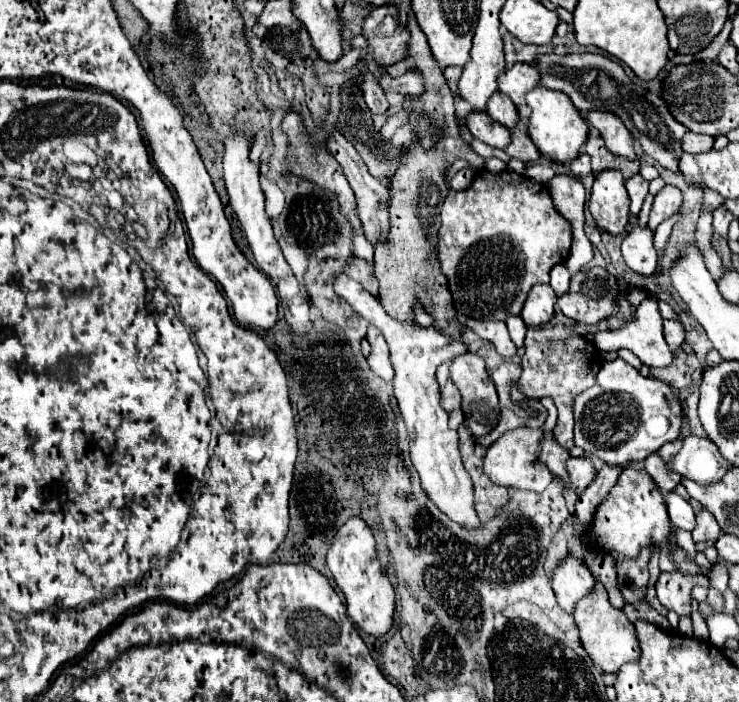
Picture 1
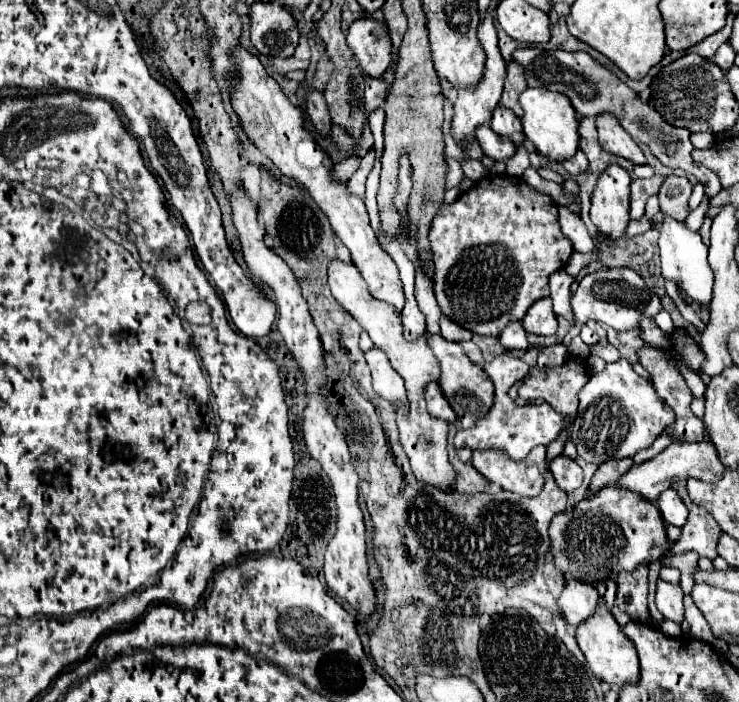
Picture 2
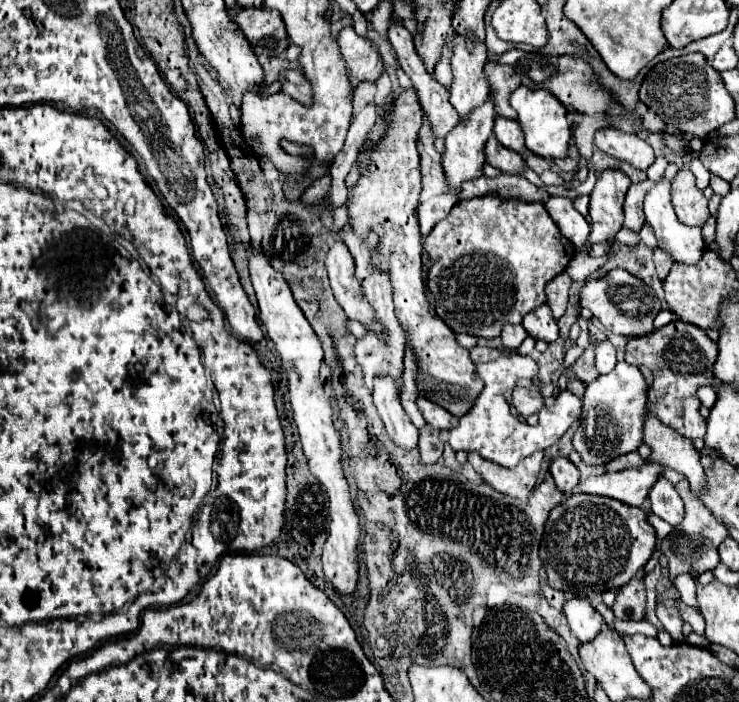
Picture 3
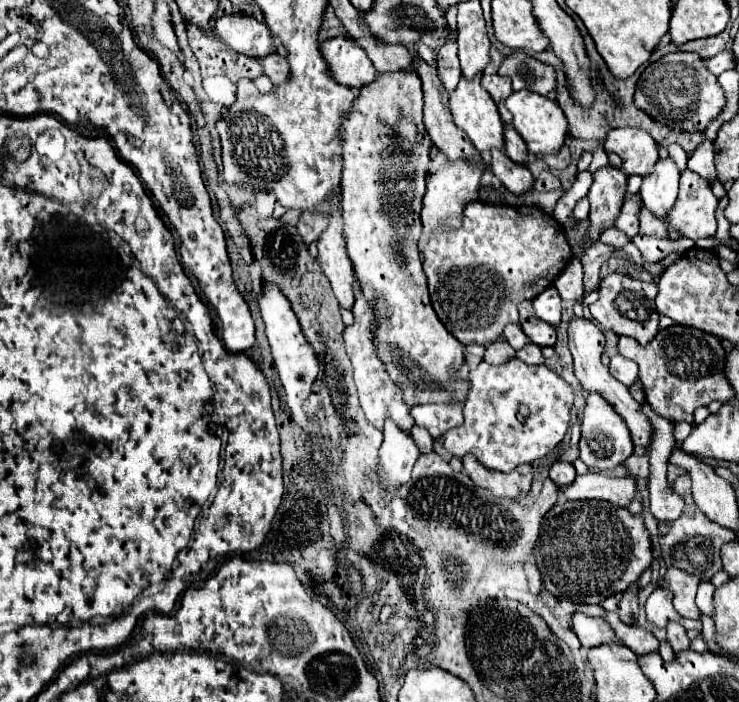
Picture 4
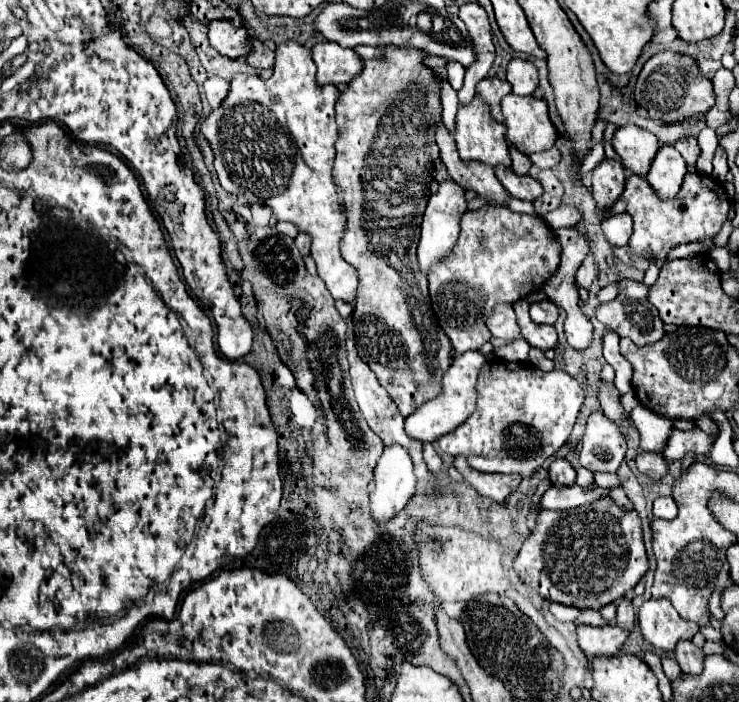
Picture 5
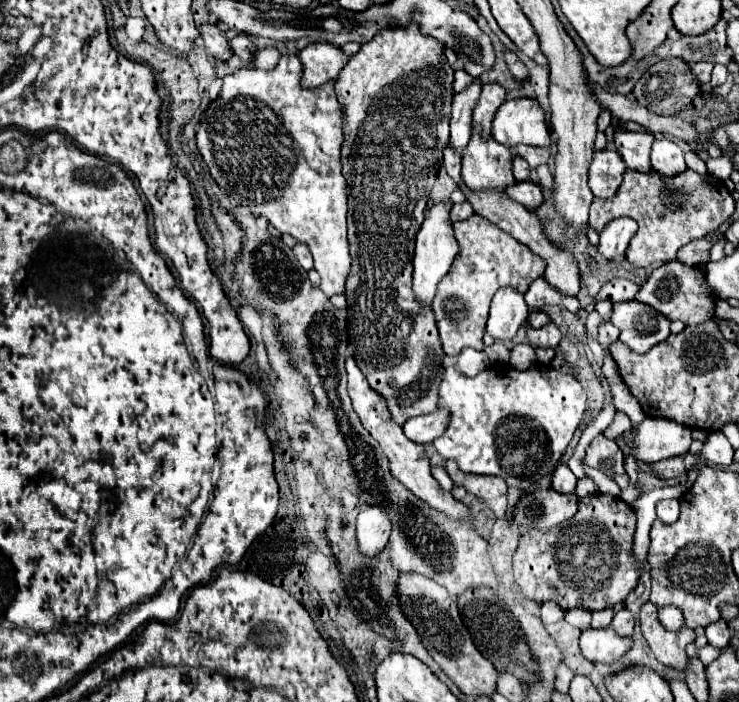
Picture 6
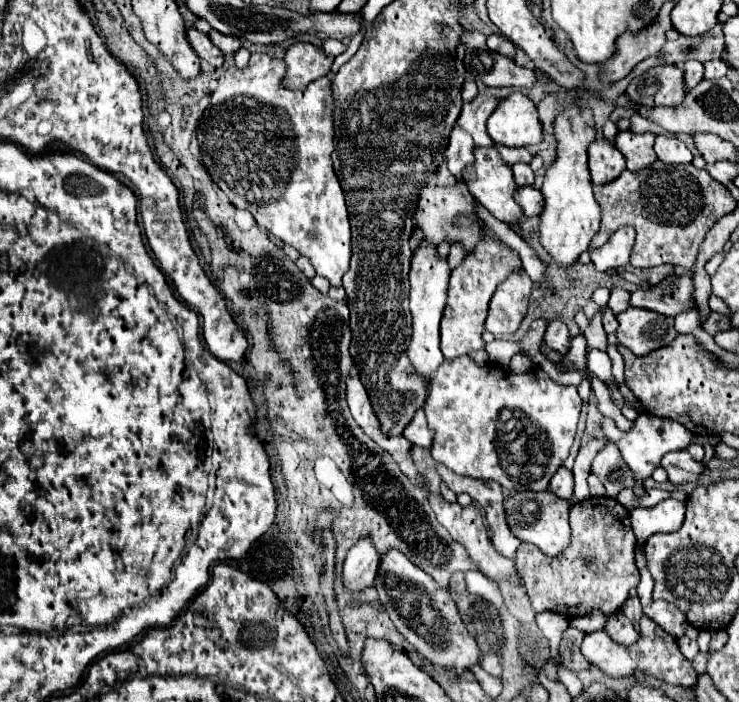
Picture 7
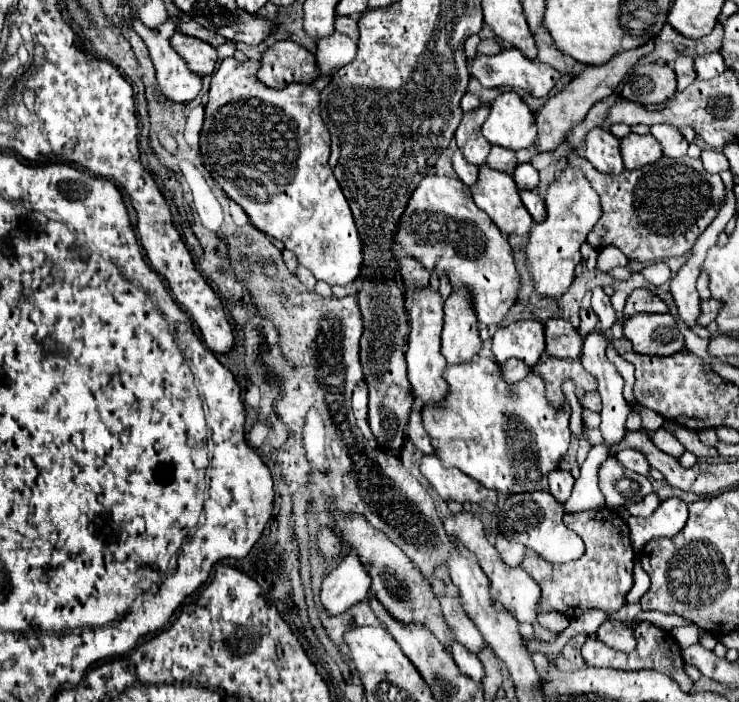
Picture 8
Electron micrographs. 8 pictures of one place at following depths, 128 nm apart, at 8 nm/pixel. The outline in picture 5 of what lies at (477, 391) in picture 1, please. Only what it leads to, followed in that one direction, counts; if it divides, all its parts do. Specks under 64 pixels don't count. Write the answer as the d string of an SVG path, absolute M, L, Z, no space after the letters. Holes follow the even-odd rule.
M380 48L384 52L382 60L366 60L364 62L364 70L360 76L356 76L346 90L342 92L338 104L336 104L336 124L338 124L338 140L336 140L336 164L334 164L334 182L338 186L338 196L342 198L342 212L346 218L346 228L344 228L344 236L340 242L340 250L342 250L342 258L346 262L350 262L356 270L358 270L358 296L354 302L354 336L358 342L358 354L360 358L366 360L366 364L374 370L374 374L378 376L380 384L388 390L388 394L392 396L392 400L396 402L400 414L406 418L410 416L418 406L422 406L424 402L436 398L442 390L442 376L444 372L450 368L452 364L452 344L450 338L446 336L446 332L440 328L440 324L434 318L434 312L430 308L430 296L428 296L428 278L426 274L422 274L418 260L416 260L416 246L418 246L418 238L420 238L420 220L426 208L426 200L430 196L430 178L434 172L434 160L440 156L438 154L438 144L434 138L426 138L428 134L434 134L436 130L436 122L442 116L442 104L440 104L440 80L434 76L434 70L424 68L422 66L422 58L426 54L422 54L422 50L410 50L410 48ZM412 126L416 126L416 134L422 138L410 138L410 130Z

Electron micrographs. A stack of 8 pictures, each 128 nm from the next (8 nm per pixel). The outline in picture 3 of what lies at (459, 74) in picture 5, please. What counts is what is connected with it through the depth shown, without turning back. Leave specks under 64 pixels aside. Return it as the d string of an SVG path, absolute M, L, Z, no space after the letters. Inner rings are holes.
M446 48L444 52L442 52L442 58L440 58L440 62L436 64L436 70L434 70L434 78L442 84L442 86L450 86L450 82L452 82L452 70L450 70L450 64L448 64L448 60L450 60L450 50Z

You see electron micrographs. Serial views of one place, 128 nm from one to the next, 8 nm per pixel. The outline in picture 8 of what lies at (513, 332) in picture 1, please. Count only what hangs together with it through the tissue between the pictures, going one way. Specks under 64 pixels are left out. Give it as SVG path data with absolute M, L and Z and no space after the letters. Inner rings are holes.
M422 178L400 218L396 242L408 254L416 256L430 272L438 276L448 272L454 288L466 286L476 302L474 310L478 320L486 326L500 324L518 298L520 276L512 246L488 214L474 204L470 188L464 186L464 182L458 182L458 178Z

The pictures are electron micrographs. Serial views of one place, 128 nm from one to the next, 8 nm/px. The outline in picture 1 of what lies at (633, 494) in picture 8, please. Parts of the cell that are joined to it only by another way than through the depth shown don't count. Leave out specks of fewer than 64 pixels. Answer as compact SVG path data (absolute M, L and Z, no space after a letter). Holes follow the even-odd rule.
M616 358L600 368L596 384L574 398L574 440L588 456L596 456L610 466L642 462L658 452L662 444L680 436L684 406L678 392L654 378L642 376L634 366Z

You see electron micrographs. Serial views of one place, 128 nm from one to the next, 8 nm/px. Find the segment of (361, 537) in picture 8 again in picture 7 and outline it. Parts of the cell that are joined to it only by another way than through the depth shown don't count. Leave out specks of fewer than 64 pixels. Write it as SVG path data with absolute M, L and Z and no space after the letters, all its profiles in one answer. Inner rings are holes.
M390 550L390 554L382 556L376 588L380 602L388 610L398 632L416 648L422 658L430 660L434 666L454 670L456 674L480 664L482 652L476 640L468 634L454 598L448 594L448 590L440 588L432 576L414 566L404 554Z

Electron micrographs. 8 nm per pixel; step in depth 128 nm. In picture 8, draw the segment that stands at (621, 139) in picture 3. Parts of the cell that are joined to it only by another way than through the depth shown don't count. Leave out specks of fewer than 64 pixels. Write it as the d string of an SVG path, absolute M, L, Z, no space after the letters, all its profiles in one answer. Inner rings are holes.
M628 134L620 140L620 152L624 158L624 166L628 170L642 168L646 164L656 162L662 156L662 150L652 134Z

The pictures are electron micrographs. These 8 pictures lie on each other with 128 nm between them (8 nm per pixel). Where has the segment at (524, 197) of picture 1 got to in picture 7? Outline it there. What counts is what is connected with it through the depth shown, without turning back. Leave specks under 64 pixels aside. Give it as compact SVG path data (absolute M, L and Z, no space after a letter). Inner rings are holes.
M482 234L476 248L462 260L458 268L452 270L448 300L446 300L446 308L440 322L440 338L442 338L440 348L444 358L458 358L468 354L470 350L484 348L482 332L484 332L484 320L488 314L488 302L494 290L498 288L498 284L502 284L508 278L508 274L518 272L520 266L522 266L520 256L512 248L508 248L506 244L498 240L494 242L490 234Z

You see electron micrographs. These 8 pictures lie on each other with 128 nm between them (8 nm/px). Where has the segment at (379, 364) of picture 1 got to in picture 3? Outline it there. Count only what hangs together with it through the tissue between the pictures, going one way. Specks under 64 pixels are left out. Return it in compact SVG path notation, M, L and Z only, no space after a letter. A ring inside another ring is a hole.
M376 378L374 382L374 404L380 412L380 418L390 434L390 438L402 448L416 448L418 428L412 424L408 414L400 404L400 392L394 384L394 378Z

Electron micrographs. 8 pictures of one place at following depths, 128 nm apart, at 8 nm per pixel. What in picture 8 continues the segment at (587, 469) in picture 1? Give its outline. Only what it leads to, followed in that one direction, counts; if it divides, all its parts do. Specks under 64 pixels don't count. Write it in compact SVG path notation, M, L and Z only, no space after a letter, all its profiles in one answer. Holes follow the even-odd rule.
M554 470L548 474L550 480L550 494L558 500L558 502L566 502L572 494L572 486L574 486L574 476L566 470Z

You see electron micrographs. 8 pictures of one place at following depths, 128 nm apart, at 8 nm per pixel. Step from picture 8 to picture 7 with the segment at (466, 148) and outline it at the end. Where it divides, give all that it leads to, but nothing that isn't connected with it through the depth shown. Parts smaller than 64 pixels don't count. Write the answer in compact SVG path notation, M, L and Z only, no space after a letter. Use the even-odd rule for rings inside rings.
M478 94L474 100L462 104L458 126L472 136L478 148L494 146L492 138L486 132L486 120L496 110L496 106L498 106L498 100L490 94Z

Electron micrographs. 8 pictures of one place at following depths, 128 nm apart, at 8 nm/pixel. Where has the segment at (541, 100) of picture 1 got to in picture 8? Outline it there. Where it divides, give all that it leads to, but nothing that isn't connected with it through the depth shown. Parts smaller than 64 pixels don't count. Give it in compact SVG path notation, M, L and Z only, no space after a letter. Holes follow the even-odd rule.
M504 92L490 104L490 116L482 126L482 134L490 144L508 150L530 148L536 142L534 112L516 92Z

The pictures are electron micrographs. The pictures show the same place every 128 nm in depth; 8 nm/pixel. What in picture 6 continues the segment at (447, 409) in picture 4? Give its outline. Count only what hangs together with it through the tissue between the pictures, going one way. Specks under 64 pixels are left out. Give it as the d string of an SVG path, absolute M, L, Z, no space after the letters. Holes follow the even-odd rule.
M466 348L466 350L462 350L462 352L456 356L454 366L456 366L456 370L458 370L460 374L464 374L464 376L468 376L468 378L474 378L478 372L482 372L482 370L486 368L484 358L486 358L484 352L474 350L474 348ZM438 408L430 414L410 418L404 424L404 434L416 444L430 444L434 442L434 438L444 434L448 422L450 422L450 412L446 408Z

